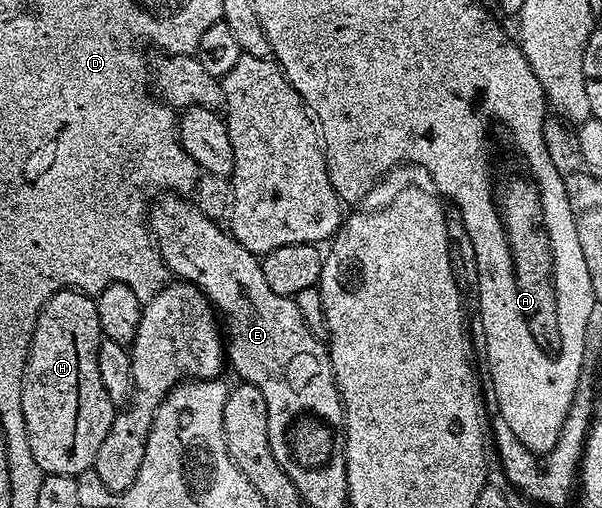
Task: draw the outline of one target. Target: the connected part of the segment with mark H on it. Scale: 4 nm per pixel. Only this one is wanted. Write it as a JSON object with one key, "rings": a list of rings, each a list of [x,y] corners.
{"rings":[[[61,289],[59,292],[53,293],[51,299],[47,299],[47,303],[43,303],[43,307],[37,316],[33,338],[29,344],[29,354],[23,371],[23,387],[21,388],[23,419],[27,419],[27,443],[31,443],[31,455],[35,455],[35,463],[39,463],[42,474],[80,478],[90,472],[95,463],[95,455],[99,455],[99,447],[103,447],[103,439],[107,439],[107,431],[111,431],[115,407],[111,403],[106,389],[103,388],[103,379],[99,379],[99,347],[102,340],[97,303],[90,294],[81,293],[78,289]]]}

